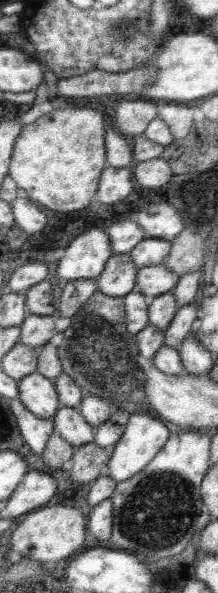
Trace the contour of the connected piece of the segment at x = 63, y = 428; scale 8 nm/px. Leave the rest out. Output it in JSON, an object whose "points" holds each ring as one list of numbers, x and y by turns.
{"points":[[62,405,53,419,56,431,73,447,81,447,94,441,96,427,85,421,81,410]]}

